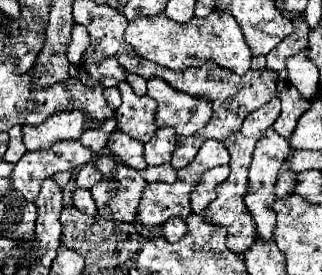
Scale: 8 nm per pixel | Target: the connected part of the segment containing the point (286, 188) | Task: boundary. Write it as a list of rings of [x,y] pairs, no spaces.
[[[284,161],[282,169],[280,169],[280,173],[278,173],[276,189],[274,189],[276,199],[282,199],[282,197],[286,197],[286,195],[290,195],[290,193],[292,193],[294,185],[296,185],[296,181],[294,181],[294,179],[296,179],[296,173],[288,173],[288,171],[286,171],[286,161]]]

